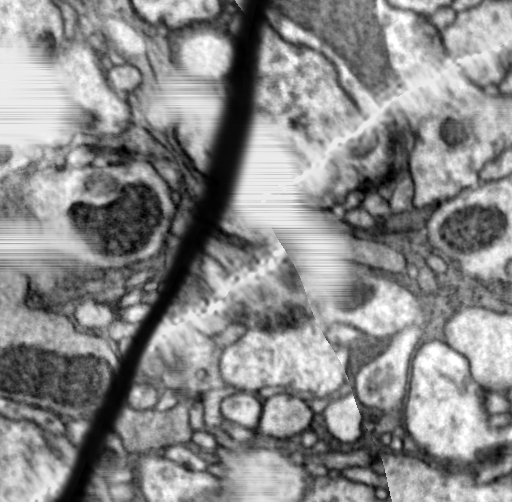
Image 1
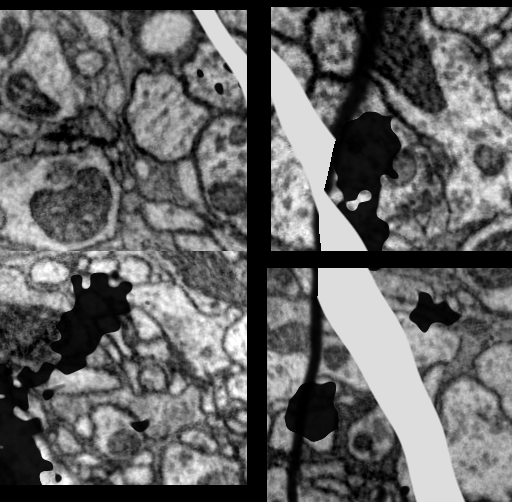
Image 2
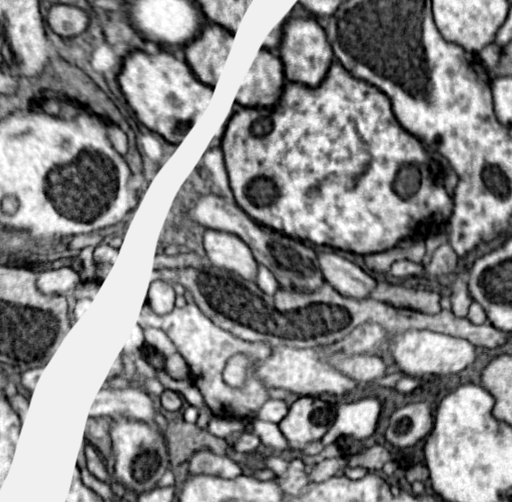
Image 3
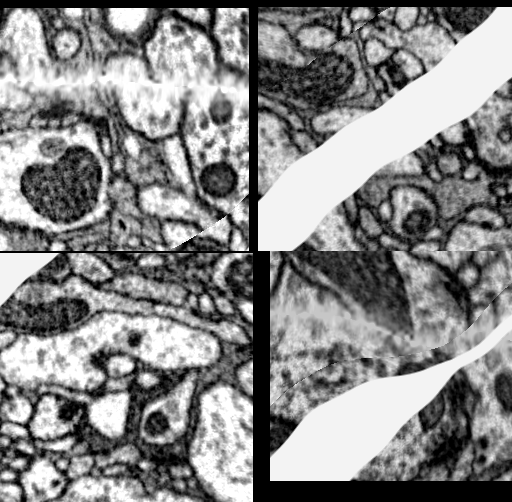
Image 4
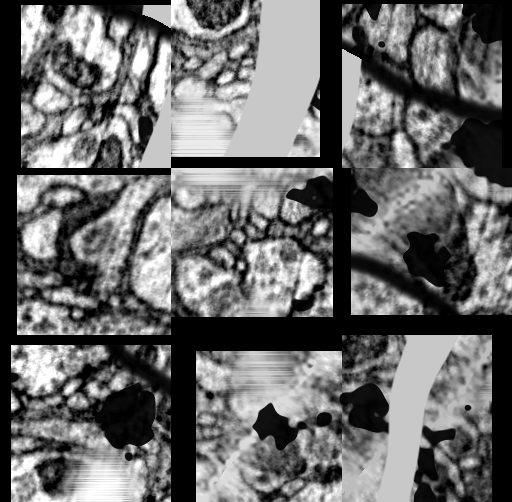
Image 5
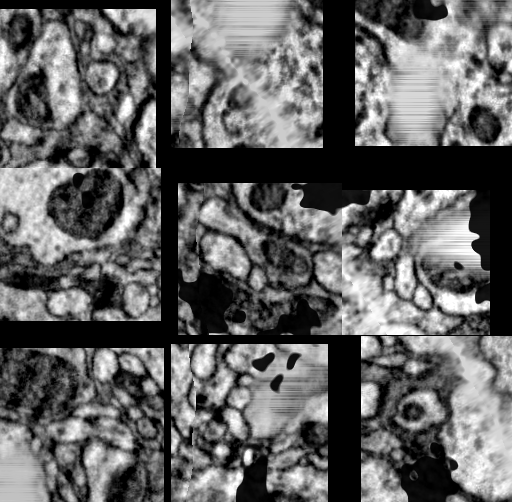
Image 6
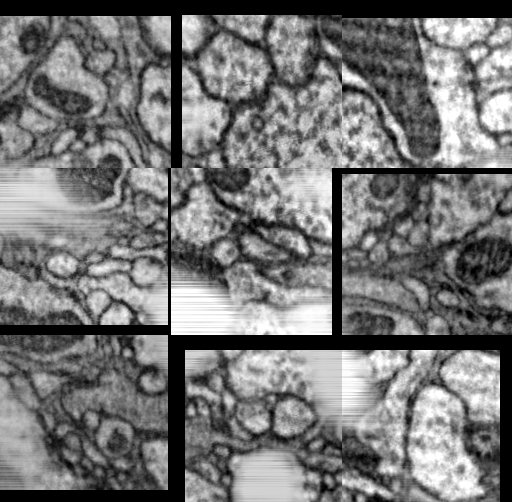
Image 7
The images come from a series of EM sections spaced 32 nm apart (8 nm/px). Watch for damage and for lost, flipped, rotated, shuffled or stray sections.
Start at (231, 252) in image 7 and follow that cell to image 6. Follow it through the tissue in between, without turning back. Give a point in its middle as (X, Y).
(258, 280)

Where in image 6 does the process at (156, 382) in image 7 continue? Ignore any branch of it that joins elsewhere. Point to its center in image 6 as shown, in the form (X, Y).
(147, 429)

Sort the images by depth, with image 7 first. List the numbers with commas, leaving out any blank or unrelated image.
7, 5, 1, 2, 4, 3, 6

